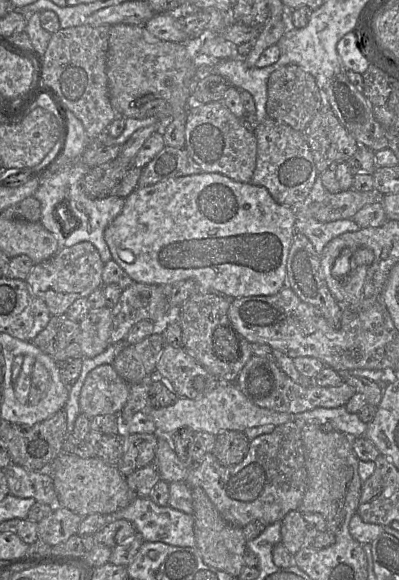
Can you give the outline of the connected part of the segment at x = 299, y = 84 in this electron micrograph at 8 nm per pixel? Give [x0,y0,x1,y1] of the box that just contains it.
[266,65,322,132]

